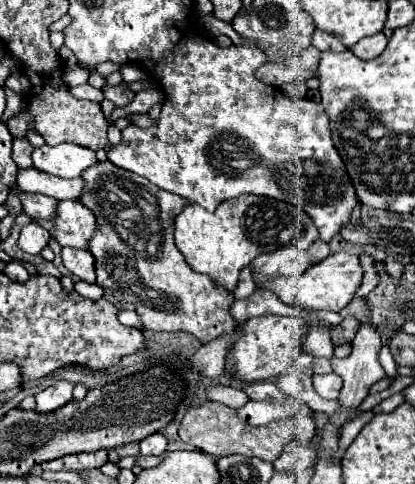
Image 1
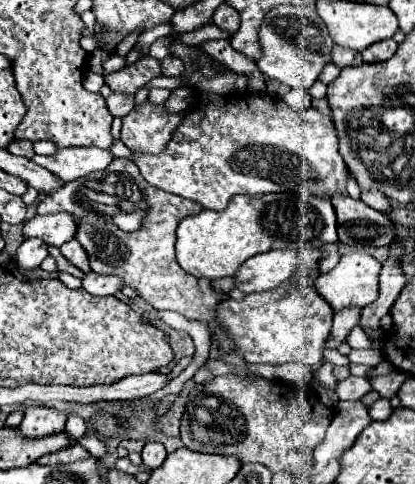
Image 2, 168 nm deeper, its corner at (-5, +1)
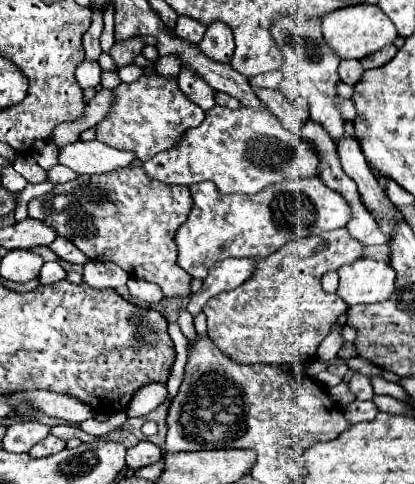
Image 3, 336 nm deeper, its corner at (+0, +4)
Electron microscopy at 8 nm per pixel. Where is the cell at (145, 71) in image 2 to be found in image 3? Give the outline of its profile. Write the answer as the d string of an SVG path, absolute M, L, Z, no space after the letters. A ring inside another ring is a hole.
M132 36L132 38L128 38L128 40L124 40L124 42L116 42L112 48L110 48L110 56L112 56L112 60L116 62L116 66L118 68L122 68L122 66L126 66L126 64L132 64L132 60L140 54L140 50L144 48L144 42L142 42L142 38L140 36Z

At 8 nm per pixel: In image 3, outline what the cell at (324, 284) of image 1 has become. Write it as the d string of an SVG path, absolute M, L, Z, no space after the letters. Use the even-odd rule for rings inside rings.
M360 258L338 270L340 286L336 294L348 304L374 304L390 298L396 282L396 272L388 262Z

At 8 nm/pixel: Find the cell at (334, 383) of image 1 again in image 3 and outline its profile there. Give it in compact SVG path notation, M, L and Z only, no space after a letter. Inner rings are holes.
M358 372L352 374L348 380L348 388L358 400L372 400L374 398L372 384L370 384L368 376L364 376L364 374L358 374Z

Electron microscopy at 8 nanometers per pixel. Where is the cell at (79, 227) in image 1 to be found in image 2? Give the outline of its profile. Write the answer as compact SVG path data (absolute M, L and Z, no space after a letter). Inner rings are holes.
M53 213L53 215L35 215L23 227L25 237L39 237L47 245L63 245L77 235L77 219L71 213Z

